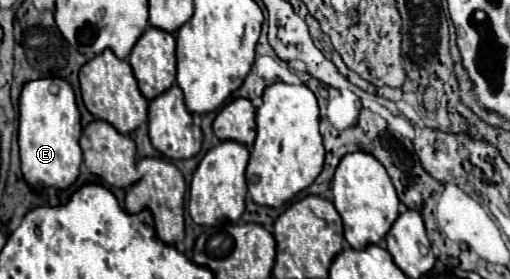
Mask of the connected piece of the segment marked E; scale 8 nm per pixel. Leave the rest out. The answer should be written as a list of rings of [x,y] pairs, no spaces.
[[[63,79],[29,81],[19,99],[19,149],[23,177],[35,191],[47,187],[65,191],[77,181],[83,161],[79,137],[81,115],[71,85]]]

